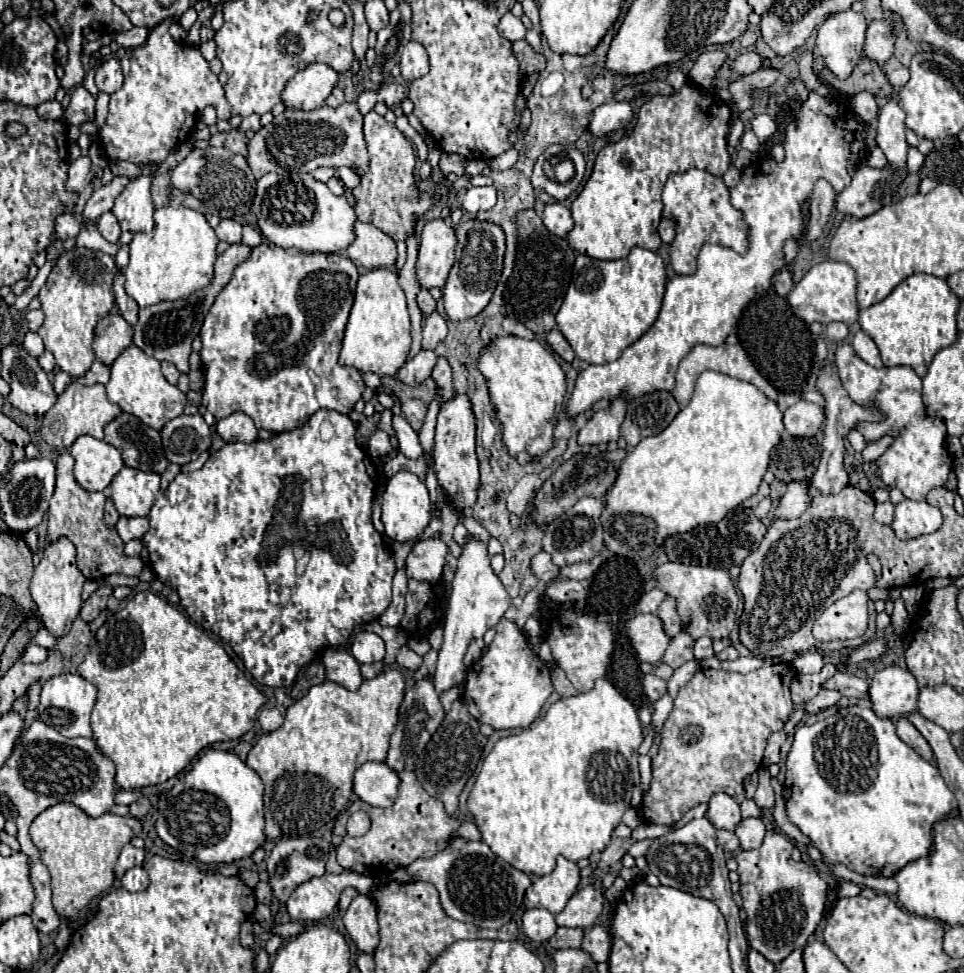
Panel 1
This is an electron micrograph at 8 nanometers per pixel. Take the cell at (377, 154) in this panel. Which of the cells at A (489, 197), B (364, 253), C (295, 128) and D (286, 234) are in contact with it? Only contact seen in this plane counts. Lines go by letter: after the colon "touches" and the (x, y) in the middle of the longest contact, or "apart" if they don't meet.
A: apart
B: touches (377, 227)
C: touches (366, 146)
D: touches (354, 211)

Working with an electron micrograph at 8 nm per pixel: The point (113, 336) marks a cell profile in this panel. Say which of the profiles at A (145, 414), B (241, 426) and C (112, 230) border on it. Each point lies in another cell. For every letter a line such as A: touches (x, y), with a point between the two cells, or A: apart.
A: touches (120, 354)
B: apart
C: apart

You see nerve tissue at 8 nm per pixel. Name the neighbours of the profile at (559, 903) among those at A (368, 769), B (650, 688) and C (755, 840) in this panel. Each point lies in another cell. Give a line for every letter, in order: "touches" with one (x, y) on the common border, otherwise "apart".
A: apart
B: apart
C: apart

